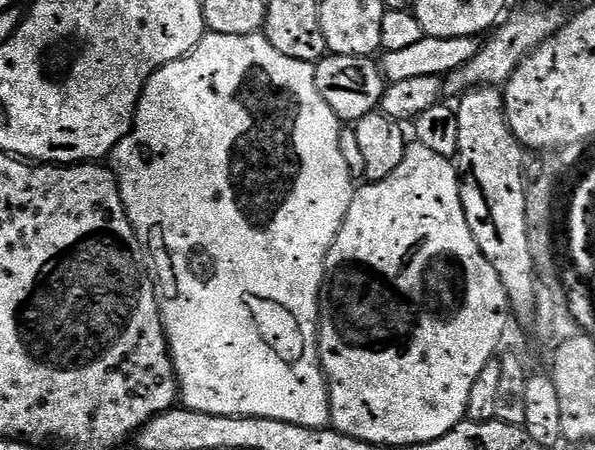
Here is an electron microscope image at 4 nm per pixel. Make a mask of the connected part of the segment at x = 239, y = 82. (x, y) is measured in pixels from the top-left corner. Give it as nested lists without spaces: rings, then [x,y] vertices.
[[[207,32],[207,34],[206,34],[206,36],[205,36],[205,37],[202,37],[202,38],[201,38],[201,39],[200,39],[200,43],[199,43],[199,44],[198,44],[198,45],[197,45],[197,47],[196,47],[196,48],[194,48],[194,49],[193,49],[193,50],[192,50],[192,51],[191,51],[191,52],[190,52],[190,53],[189,53],[189,54],[188,54],[188,55],[184,55],[184,56],[183,56],[183,57],[181,57],[181,58],[180,58],[180,59],[176,59],[176,60],[175,60],[175,61],[173,61],[173,62],[172,62],[172,63],[168,63],[168,64],[167,64],[167,65],[165,65],[165,66],[164,66],[164,67],[160,67],[160,68],[159,68],[159,69],[158,69],[158,70],[156,70],[156,72],[154,72],[154,74],[153,74],[153,75],[151,75],[151,77],[150,77],[150,78],[149,78],[149,79],[148,79],[148,80],[147,80],[147,81],[146,81],[146,86],[145,86],[145,87],[144,87],[144,91],[143,91],[143,92],[142,92],[142,94],[141,94],[141,95],[140,95],[140,99],[139,99],[139,100],[138,100],[138,110],[137,110],[137,111],[135,111],[135,112],[134,112],[134,125],[133,125],[133,126],[132,126],[132,128],[131,128],[131,129],[130,129],[130,134],[128,134],[128,135],[127,135],[127,136],[126,136],[126,138],[124,138],[124,140],[122,140],[122,142],[120,142],[120,143],[119,143],[119,145],[117,145],[117,146],[116,146],[116,148],[115,148],[115,149],[114,149],[114,152],[113,152],[113,153],[111,153],[111,154],[110,154],[110,156],[109,156],[109,158],[108,158],[108,165],[109,165],[109,168],[110,168],[110,169],[111,169],[111,170],[112,170],[112,172],[113,172],[113,175],[114,175],[114,177],[115,177],[115,179],[116,179],[116,180],[117,180],[117,181],[118,181],[118,190],[119,190],[119,191],[120,191],[120,195],[121,195],[121,196],[122,196],[122,202],[123,202],[123,203],[124,203],[124,207],[125,207],[125,208],[126,208],[126,214],[127,214],[127,215],[128,215],[128,219],[129,219],[129,220],[130,220],[130,222],[132,222],[132,224],[133,224],[133,225],[134,225],[134,227],[135,227],[135,230],[138,230],[138,231],[143,231],[143,230],[142,230],[142,229],[146,229],[146,237],[145,237],[145,233],[144,233],[144,241],[145,241],[145,244],[146,244],[146,241],[147,241],[147,243],[148,243],[148,244],[150,244],[150,249],[151,249],[151,251],[152,251],[152,252],[154,252],[154,269],[153,269],[153,265],[152,265],[152,273],[153,273],[153,276],[154,276],[154,277],[155,277],[155,278],[156,278],[156,289],[157,289],[157,292],[158,292],[158,293],[159,293],[159,294],[161,294],[161,297],[160,297],[160,302],[159,302],[159,305],[158,305],[158,310],[159,310],[159,311],[160,311],[160,315],[161,315],[161,316],[162,316],[162,326],[163,326],[163,327],[164,327],[164,331],[165,331],[165,332],[166,332],[166,342],[168,342],[168,344],[170,344],[170,357],[171,357],[171,358],[172,358],[172,360],[174,360],[174,371],[175,371],[175,373],[176,373],[176,375],[177,375],[177,376],[178,376],[178,391],[179,391],[179,394],[180,394],[180,401],[181,401],[181,404],[182,404],[182,405],[183,405],[183,406],[185,406],[185,408],[187,408],[187,409],[191,409],[191,410],[192,410],[192,411],[204,411],[204,412],[205,412],[205,413],[207,413],[207,414],[208,414],[208,415],[228,415],[228,416],[229,416],[229,417],[259,417],[259,418],[260,418],[260,419],[280,419],[280,420],[281,420],[281,421],[283,421],[283,422],[284,422],[284,423],[296,423],[296,424],[297,424],[297,425],[299,425],[299,426],[300,426],[300,427],[327,427],[327,426],[329,426],[329,425],[330,425],[330,390],[329,390],[329,389],[327,389],[327,387],[326,387],[326,375],[325,375],[325,373],[323,373],[323,372],[322,372],[322,363],[321,363],[321,360],[320,360],[320,358],[319,358],[319,355],[318,355],[318,296],[319,296],[319,295],[320,295],[320,291],[321,291],[321,290],[322,290],[322,280],[323,280],[323,279],[324,279],[324,275],[325,275],[325,274],[326,274],[326,256],[327,256],[327,255],[328,255],[328,251],[329,251],[329,250],[330,250],[330,248],[331,248],[331,247],[332,247],[332,243],[333,243],[333,242],[334,242],[334,240],[335,240],[335,239],[336,239],[336,235],[337,235],[337,234],[338,234],[338,232],[339,232],[339,231],[340,231],[340,227],[341,227],[341,226],[342,226],[342,224],[343,224],[343,223],[344,223],[344,215],[348,215],[348,207],[349,207],[349,206],[350,206],[350,204],[351,204],[351,203],[352,203],[352,199],[353,199],[353,198],[354,198],[354,191],[355,191],[355,188],[356,188],[356,181],[355,181],[355,178],[353,178],[353,177],[351,177],[351,175],[350,175],[350,172],[349,172],[349,171],[348,171],[348,163],[344,163],[344,155],[340,155],[340,135],[341,135],[341,134],[342,134],[342,130],[343,130],[343,128],[344,128],[344,125],[343,125],[343,122],[341,122],[341,121],[339,121],[339,120],[338,120],[338,116],[337,116],[337,115],[336,115],[336,111],[332,111],[332,107],[328,107],[328,103],[324,103],[324,99],[323,99],[323,97],[322,97],[322,96],[321,96],[321,95],[320,95],[320,91],[316,91],[316,75],[315,75],[315,74],[314,74],[314,65],[313,65],[313,64],[311,64],[311,62],[308,62],[308,61],[301,61],[301,60],[300,60],[300,59],[288,59],[288,55],[283,55],[283,54],[282,54],[282,52],[280,52],[280,51],[276,51],[276,47],[272,47],[272,43],[268,43],[268,39],[267,39],[267,38],[266,38],[266,37],[265,37],[265,36],[264,36],[264,35],[263,35],[263,34],[262,34],[262,33],[253,33],[253,34],[252,34],[252,35],[220,35],[220,34],[219,34],[219,33],[211,33],[211,32]]]

